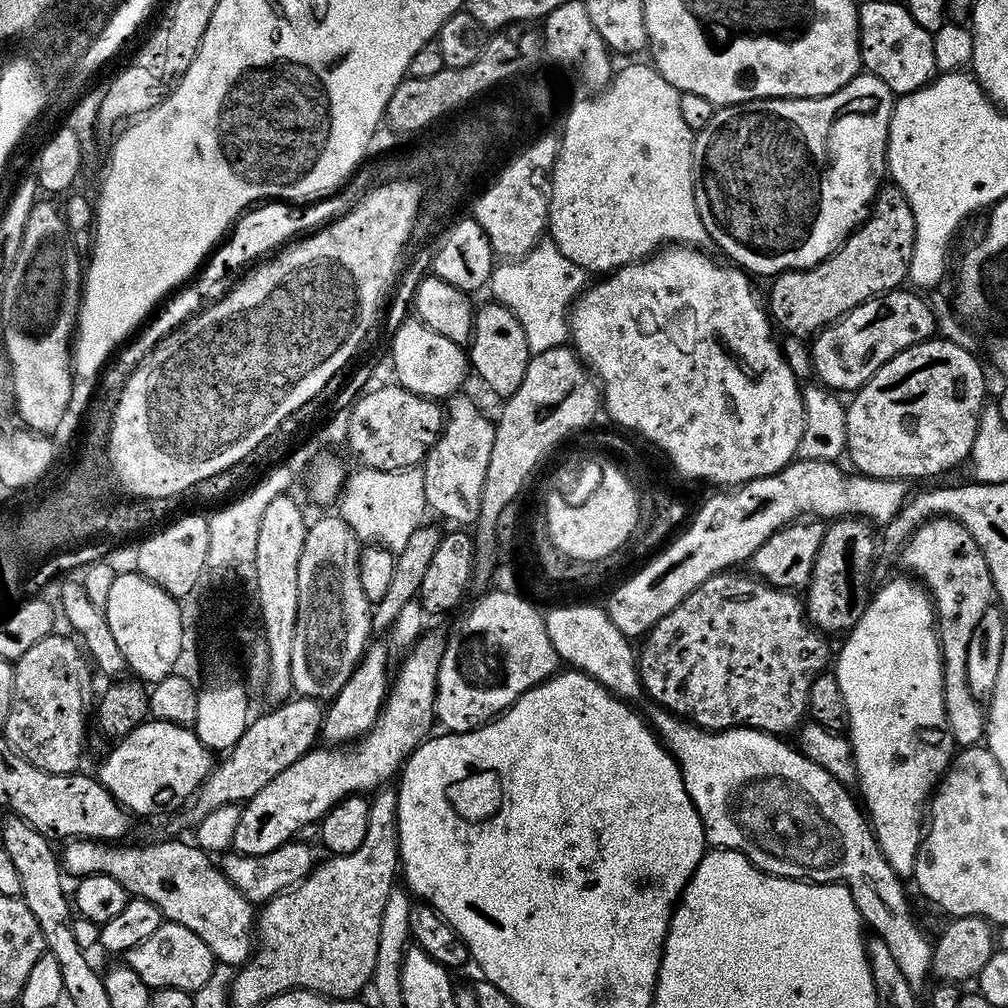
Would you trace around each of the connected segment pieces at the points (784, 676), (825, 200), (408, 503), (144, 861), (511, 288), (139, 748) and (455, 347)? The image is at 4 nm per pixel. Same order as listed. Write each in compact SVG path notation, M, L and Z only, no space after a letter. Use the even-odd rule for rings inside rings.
M729 570L726 572L719 572L717 576L712 576L706 582L702 582L702 586L698 586L694 591L686 597L682 602L678 602L678 606L674 606L674 610L670 610L670 614L666 614L660 621L653 624L651 628L648 629L646 635L643 637L642 643L644 645L639 645L638 648L638 663L640 666L640 686L641 689L649 696L650 699L656 703L663 711L672 712L675 716L682 716L691 722L691 724L696 724L700 728L707 728L710 732L721 732L727 728L753 728L754 730L762 730L763 732L770 732L773 734L788 734L784 732L795 733L799 729L802 721L805 719L806 713L808 711L808 699L810 698L810 686L814 682L814 678L818 678L821 672L825 671L830 664L830 656L828 660L828 644L823 635L817 629L813 628L808 622L808 617L806 615L805 605L802 603L795 591L785 590L782 588L773 588L771 584L766 580L761 580L755 575L747 574L748 576L743 576L740 570Z
M861 74L854 77L846 86L842 86L834 94L826 94L819 98L773 98L770 100L751 100L745 104L726 104L717 107L714 118L698 133L692 142L692 173L694 174L694 190L698 214L702 218L702 226L706 226L708 239L717 244L725 252L733 265L739 266L753 277L768 276L775 278L782 272L795 268L809 268L832 256L844 243L845 238L867 218L876 201L876 193L880 191L886 180L888 167L888 127L892 117L894 93L888 89L882 78Z
M361 466L353 476L351 473L345 479L344 491L338 501L338 515L348 523L350 530L354 530L357 540L375 542L393 554L406 550L410 534L425 523L424 512L428 511L424 470L420 466L398 470L374 470Z
M69 840L63 845L62 868L72 878L106 874L114 878L114 882L122 882L129 897L149 900L158 906L161 917L165 921L186 926L186 930L194 930L206 946L210 946L212 957L220 964L239 966L248 961L254 951L254 906L234 887L219 867L213 857L195 843L187 844L184 840L160 840L157 844L144 844L141 848L120 848L116 842L101 842L98 840Z
M542 238L525 256L505 259L493 267L491 299L518 318L518 326L526 330L526 346L535 354L569 343L572 305L589 283L589 273L582 266L570 262L550 238Z
M149 718L134 730L130 730L130 734L115 741L111 747L108 757L100 764L98 779L102 782L102 786L106 786L106 790L110 790L110 794L114 794L114 798L123 808L137 817L156 816L159 812L172 812L175 808L183 809L214 767L213 753L199 741L193 729L174 722Z
M415 318L404 320L397 326L392 336L390 357L394 362L397 384L437 402L457 395L463 389L460 387L464 379L470 376L469 353L461 345L450 342L450 338L438 334L438 330L430 330L430 326Z

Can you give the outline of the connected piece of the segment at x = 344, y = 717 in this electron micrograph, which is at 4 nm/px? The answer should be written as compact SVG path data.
M376 638L369 643L363 655L360 656L356 669L350 674L350 678L346 678L342 690L338 690L338 694L327 701L320 734L329 745L344 746L349 742L359 741L360 737L371 731L374 722L380 719L380 709L384 707L384 698L390 686L389 645L387 643L384 645L380 640L383 639Z

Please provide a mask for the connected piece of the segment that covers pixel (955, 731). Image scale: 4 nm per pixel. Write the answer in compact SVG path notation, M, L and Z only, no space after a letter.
M936 514L925 520L919 528L914 529L912 536L900 549L898 560L913 572L909 573L926 589L936 613L940 655L944 657L944 713L948 719L952 743L960 748L977 747L986 736L986 710L977 702L974 694L970 694L970 686L966 679L966 653L974 625L982 619L982 614L986 614L986 610L994 600L992 575L986 566L986 558L978 542L974 542L970 530L966 530L966 526L962 526L950 516Z

